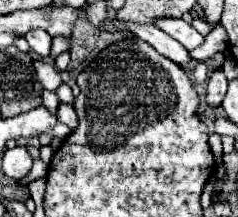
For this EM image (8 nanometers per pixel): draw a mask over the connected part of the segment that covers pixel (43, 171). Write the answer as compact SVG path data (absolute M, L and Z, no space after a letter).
M34 159L33 168L26 177L20 180L20 183L23 185L28 185L31 181L46 176L48 172L48 167L49 166L44 163L41 159Z

